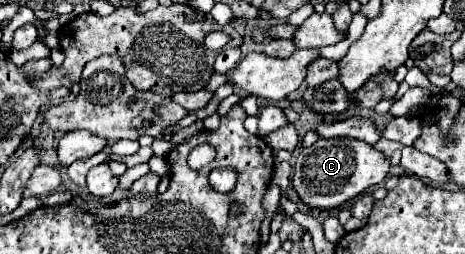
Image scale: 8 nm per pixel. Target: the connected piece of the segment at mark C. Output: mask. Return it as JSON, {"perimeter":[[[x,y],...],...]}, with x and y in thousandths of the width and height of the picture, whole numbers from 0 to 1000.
{"perimeter":[[[690,543],[665,583],[647,583],[630,654],[630,740],[647,795],[682,827],[716,827],[768,780],[794,732],[819,724],[837,685],[837,630],[802,575],[759,543]]]}

